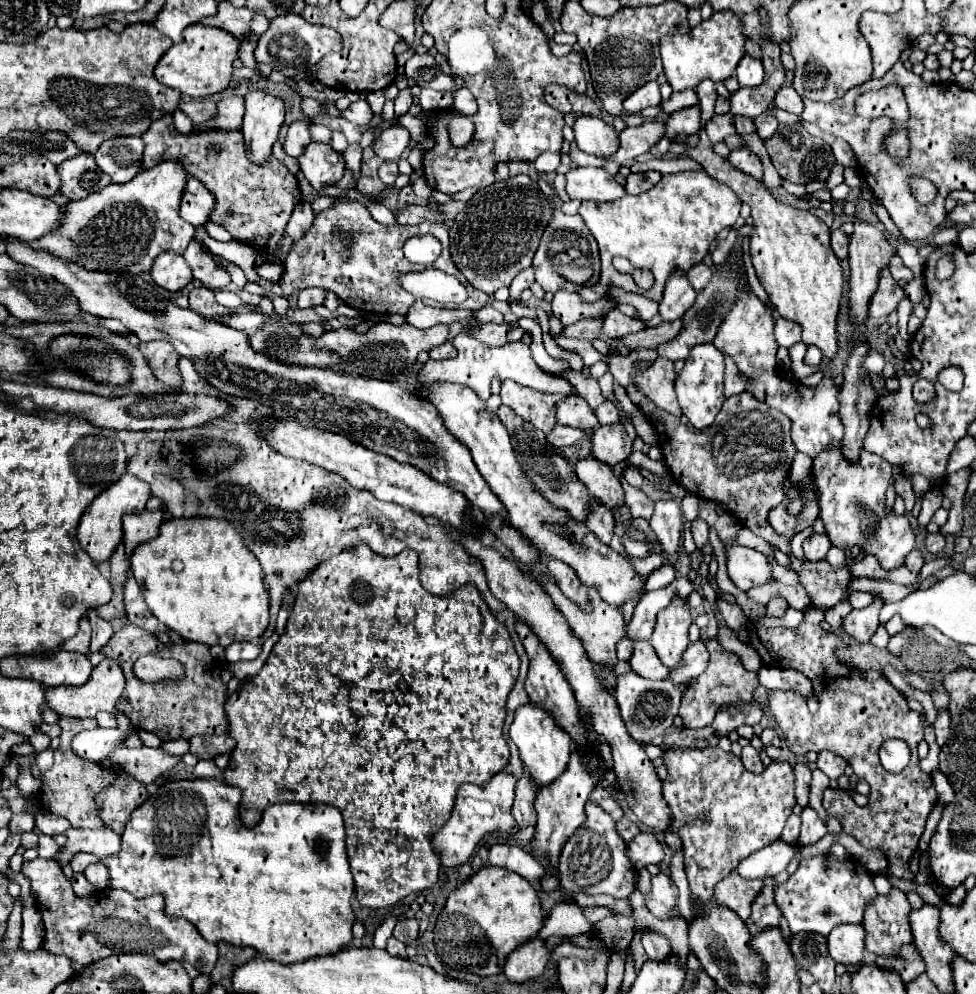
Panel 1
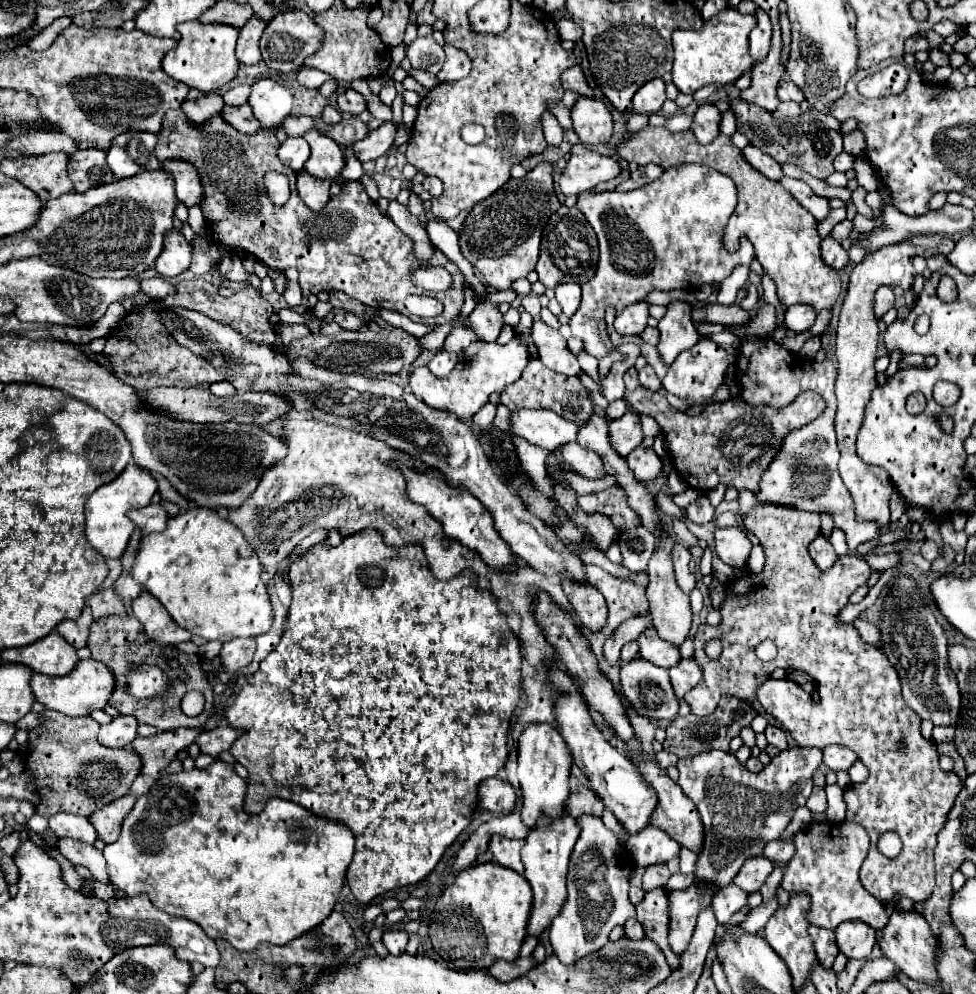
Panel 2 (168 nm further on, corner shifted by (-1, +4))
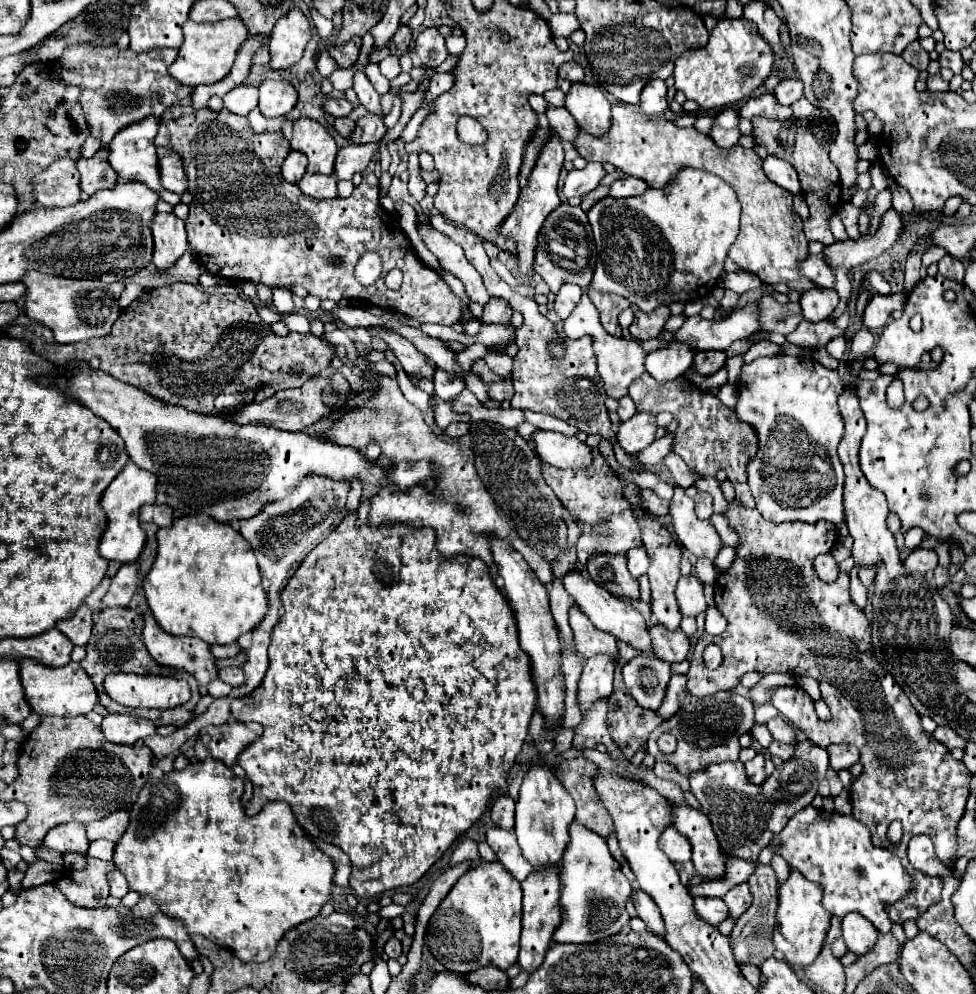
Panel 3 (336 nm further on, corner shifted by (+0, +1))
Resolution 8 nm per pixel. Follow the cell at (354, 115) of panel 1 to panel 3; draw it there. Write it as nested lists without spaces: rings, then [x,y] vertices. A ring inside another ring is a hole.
[[[325,99],[323,111],[333,117],[347,117],[353,111],[353,105],[347,99]]]

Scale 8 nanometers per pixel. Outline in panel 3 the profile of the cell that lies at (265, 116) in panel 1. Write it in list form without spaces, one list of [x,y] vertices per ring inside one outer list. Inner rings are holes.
[[[265,79],[259,85],[259,111],[265,117],[283,117],[297,103],[297,91],[289,81]]]

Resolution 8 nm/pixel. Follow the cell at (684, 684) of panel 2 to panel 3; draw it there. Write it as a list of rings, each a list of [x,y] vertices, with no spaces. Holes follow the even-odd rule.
[[[673,675],[673,679],[669,681],[669,687],[667,687],[667,695],[665,695],[661,707],[657,709],[657,715],[661,719],[673,717],[679,711],[685,697],[687,697],[687,679],[685,679],[685,675]]]

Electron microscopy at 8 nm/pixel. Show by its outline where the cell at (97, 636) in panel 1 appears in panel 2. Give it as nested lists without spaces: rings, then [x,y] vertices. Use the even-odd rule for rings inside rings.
[[[114,588],[100,590],[98,594],[92,594],[88,598],[88,606],[90,606],[92,614],[94,614],[94,620],[102,620],[102,618],[108,618],[108,616],[122,616],[124,614],[124,604],[116,596]]]

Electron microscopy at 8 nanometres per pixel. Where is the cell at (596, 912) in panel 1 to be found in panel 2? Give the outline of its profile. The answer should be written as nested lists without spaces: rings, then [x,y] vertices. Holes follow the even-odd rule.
[[[578,816],[582,832],[570,856],[568,868],[568,900],[550,926],[550,944],[554,954],[566,966],[574,966],[578,960],[598,952],[606,946],[608,934],[616,926],[624,926],[628,918],[636,918],[636,906],[628,898],[628,878],[632,870],[630,856],[620,844],[618,836],[610,832],[600,816]]]

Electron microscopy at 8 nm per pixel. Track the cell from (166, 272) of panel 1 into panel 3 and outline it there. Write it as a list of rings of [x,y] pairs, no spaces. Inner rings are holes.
[[[155,213],[151,221],[153,233],[153,263],[159,271],[169,269],[189,247],[185,221],[173,213]]]

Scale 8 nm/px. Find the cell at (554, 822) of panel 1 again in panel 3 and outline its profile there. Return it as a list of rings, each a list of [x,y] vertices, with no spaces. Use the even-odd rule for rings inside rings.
[[[559,869],[545,871],[545,875],[537,875],[537,871],[529,873],[529,877],[521,883],[523,887],[523,931],[521,931],[521,953],[519,953],[519,967],[523,973],[533,973],[543,963],[545,951],[551,945],[553,931],[561,923],[561,909],[559,909]]]

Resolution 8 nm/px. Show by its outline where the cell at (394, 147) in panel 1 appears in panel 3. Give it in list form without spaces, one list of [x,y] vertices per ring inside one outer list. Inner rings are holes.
[[[365,143],[365,145],[349,145],[339,149],[337,161],[335,161],[335,175],[339,179],[351,179],[355,173],[363,173],[369,165],[373,153],[377,149],[377,143]]]

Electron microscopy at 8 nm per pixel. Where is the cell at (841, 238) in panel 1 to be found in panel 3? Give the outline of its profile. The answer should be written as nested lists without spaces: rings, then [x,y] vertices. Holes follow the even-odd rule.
[[[823,255],[805,257],[803,261],[799,261],[799,269],[809,281],[813,281],[821,287],[833,287],[835,275],[833,275],[833,271],[829,271],[829,265],[825,263]]]

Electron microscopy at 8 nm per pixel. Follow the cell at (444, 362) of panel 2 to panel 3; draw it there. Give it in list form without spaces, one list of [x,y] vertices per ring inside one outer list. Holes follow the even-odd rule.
[[[437,369],[437,379],[433,379],[433,383],[435,383],[435,395],[443,401],[455,399],[465,389],[465,383],[461,383],[461,379],[457,379],[455,375],[445,375],[445,371],[441,369]]]

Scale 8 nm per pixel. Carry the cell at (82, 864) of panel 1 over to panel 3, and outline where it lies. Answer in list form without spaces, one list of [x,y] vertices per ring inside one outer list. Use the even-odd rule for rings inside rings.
[[[217,759],[195,761],[195,763],[189,763],[181,771],[171,771],[169,775],[163,775],[161,779],[149,779],[145,783],[145,787],[141,789],[139,799],[131,807],[131,823],[129,823],[129,829],[125,831],[125,835],[115,845],[113,861],[115,861],[117,869],[129,881],[131,891],[137,891],[139,895],[149,895],[165,915],[169,915],[173,919],[181,919],[189,933],[201,933],[209,941],[213,941],[221,947],[227,947],[243,963],[249,963],[249,961],[261,963],[273,955],[277,943],[289,929],[293,929],[297,923],[305,923],[307,919],[313,919],[315,915],[319,915],[319,909],[327,903],[327,899],[331,895],[335,867],[333,867],[331,859],[313,845],[313,841],[305,835],[301,825],[293,819],[293,813],[289,811],[287,803],[273,801],[271,805],[265,805],[255,817],[247,817],[244,808],[241,807],[241,793],[243,793],[241,777],[237,777],[229,767],[225,767],[225,763],[221,763]]]

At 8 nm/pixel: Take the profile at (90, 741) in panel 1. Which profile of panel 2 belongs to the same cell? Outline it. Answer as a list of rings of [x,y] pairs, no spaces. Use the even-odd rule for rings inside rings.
[[[118,716],[110,724],[100,726],[98,742],[106,748],[124,748],[136,738],[138,722],[134,716]]]

